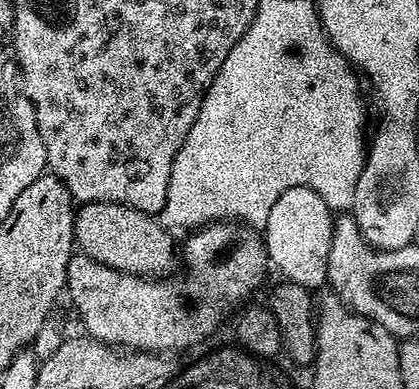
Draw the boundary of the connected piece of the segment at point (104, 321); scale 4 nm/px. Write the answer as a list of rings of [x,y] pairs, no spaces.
[[[221,220],[212,222],[206,226],[200,227],[198,230],[192,231],[191,236],[187,240],[187,245],[182,245],[181,260],[187,264],[191,264],[191,269],[188,270],[184,276],[172,275],[170,278],[148,278],[146,276],[134,276],[128,272],[118,272],[109,266],[105,266],[101,262],[97,262],[93,258],[89,258],[85,253],[76,251],[69,258],[69,266],[67,267],[67,286],[65,289],[66,295],[71,295],[71,304],[75,307],[75,312],[79,315],[79,320],[83,323],[82,331],[90,336],[93,340],[100,340],[103,344],[118,346],[123,350],[134,350],[137,352],[154,352],[156,354],[175,354],[171,352],[183,352],[186,348],[191,348],[194,344],[199,344],[202,340],[207,340],[219,327],[223,324],[223,319],[234,313],[259,287],[263,284],[263,279],[267,276],[269,271],[269,263],[267,258],[267,250],[264,244],[264,237],[260,235],[256,229],[252,228],[250,224],[242,223],[238,220]]]

